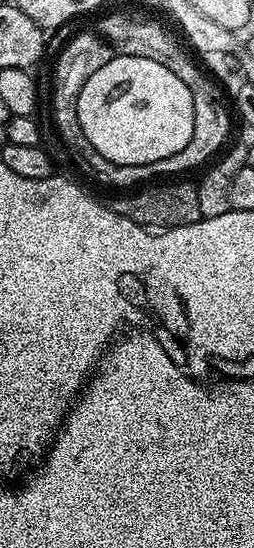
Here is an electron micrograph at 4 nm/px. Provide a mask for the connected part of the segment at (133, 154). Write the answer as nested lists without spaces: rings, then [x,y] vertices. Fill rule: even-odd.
[[[126,54],[113,56],[109,63],[88,75],[78,92],[78,118],[83,136],[95,151],[119,165],[143,165],[167,160],[175,152],[183,152],[183,148],[187,148],[195,128],[193,97],[187,84],[183,84],[171,68],[163,68],[163,64],[155,64],[155,60]]]

